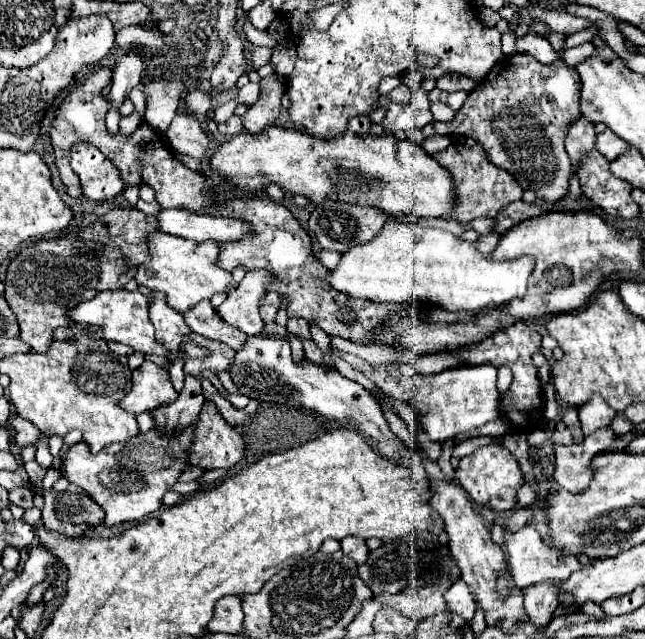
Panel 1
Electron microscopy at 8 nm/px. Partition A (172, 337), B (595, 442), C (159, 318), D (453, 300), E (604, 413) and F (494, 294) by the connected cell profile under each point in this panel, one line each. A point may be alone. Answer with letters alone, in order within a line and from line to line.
A C
B
D F
E

